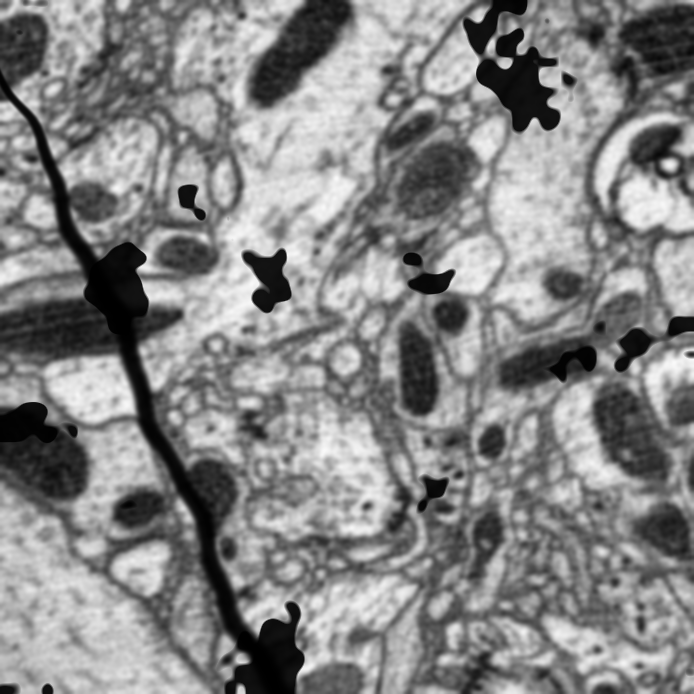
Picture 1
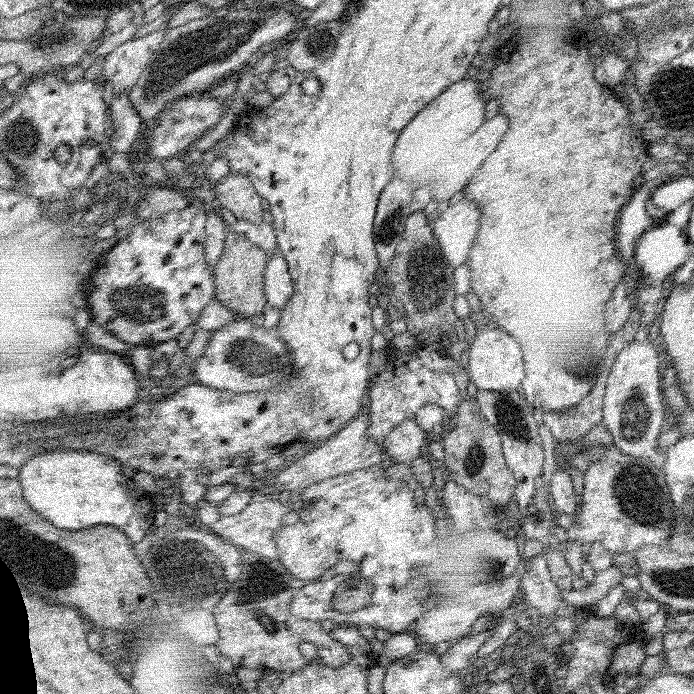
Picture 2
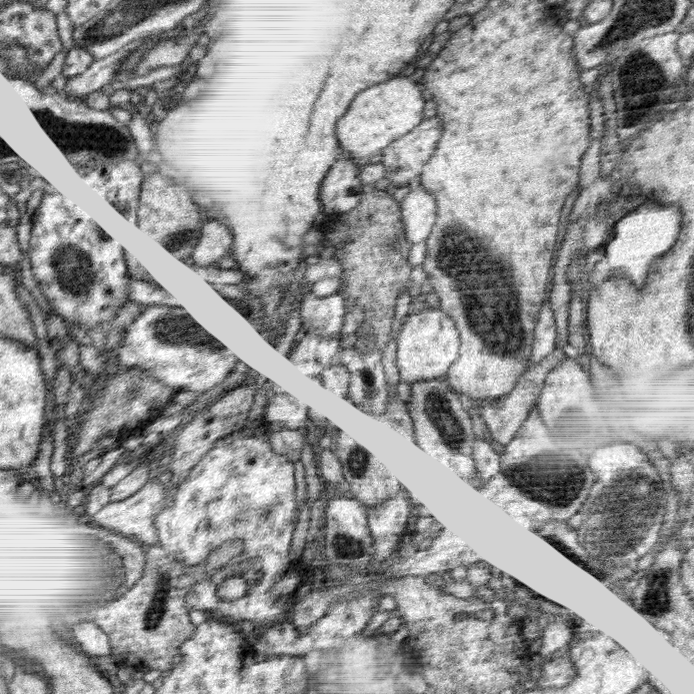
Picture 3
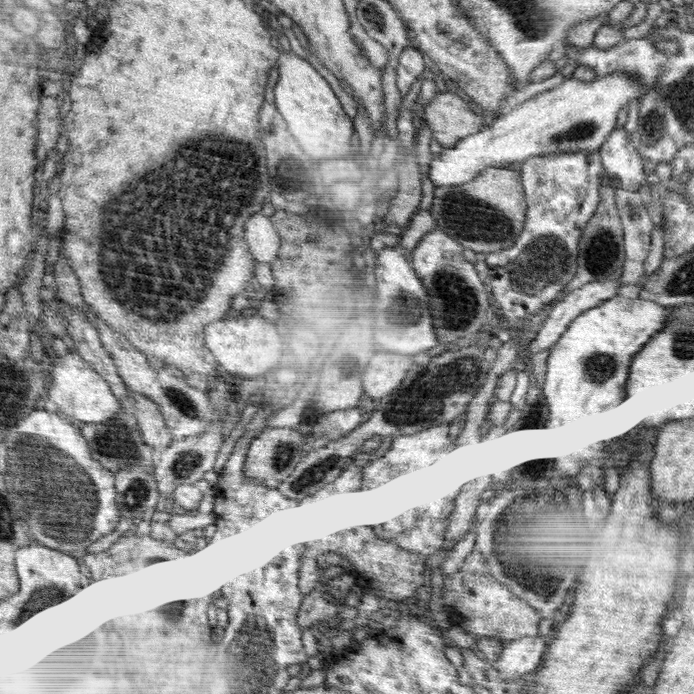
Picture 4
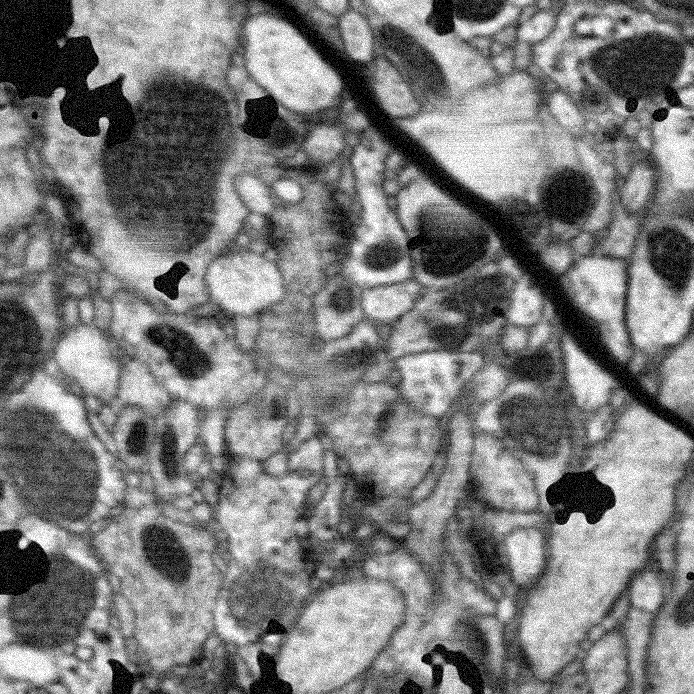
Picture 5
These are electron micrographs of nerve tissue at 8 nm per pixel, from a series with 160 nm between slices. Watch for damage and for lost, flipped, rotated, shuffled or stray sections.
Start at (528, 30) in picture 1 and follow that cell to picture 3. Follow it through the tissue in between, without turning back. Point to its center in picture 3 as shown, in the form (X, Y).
(402, 158)

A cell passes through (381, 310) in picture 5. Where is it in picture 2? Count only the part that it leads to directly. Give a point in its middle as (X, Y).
(405, 442)

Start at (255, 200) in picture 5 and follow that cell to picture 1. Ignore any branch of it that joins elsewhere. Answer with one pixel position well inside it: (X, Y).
(486, 139)

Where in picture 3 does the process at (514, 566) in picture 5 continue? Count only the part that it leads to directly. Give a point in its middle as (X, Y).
(90, 640)

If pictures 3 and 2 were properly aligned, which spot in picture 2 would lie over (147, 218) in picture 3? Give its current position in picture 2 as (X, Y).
(227, 276)

